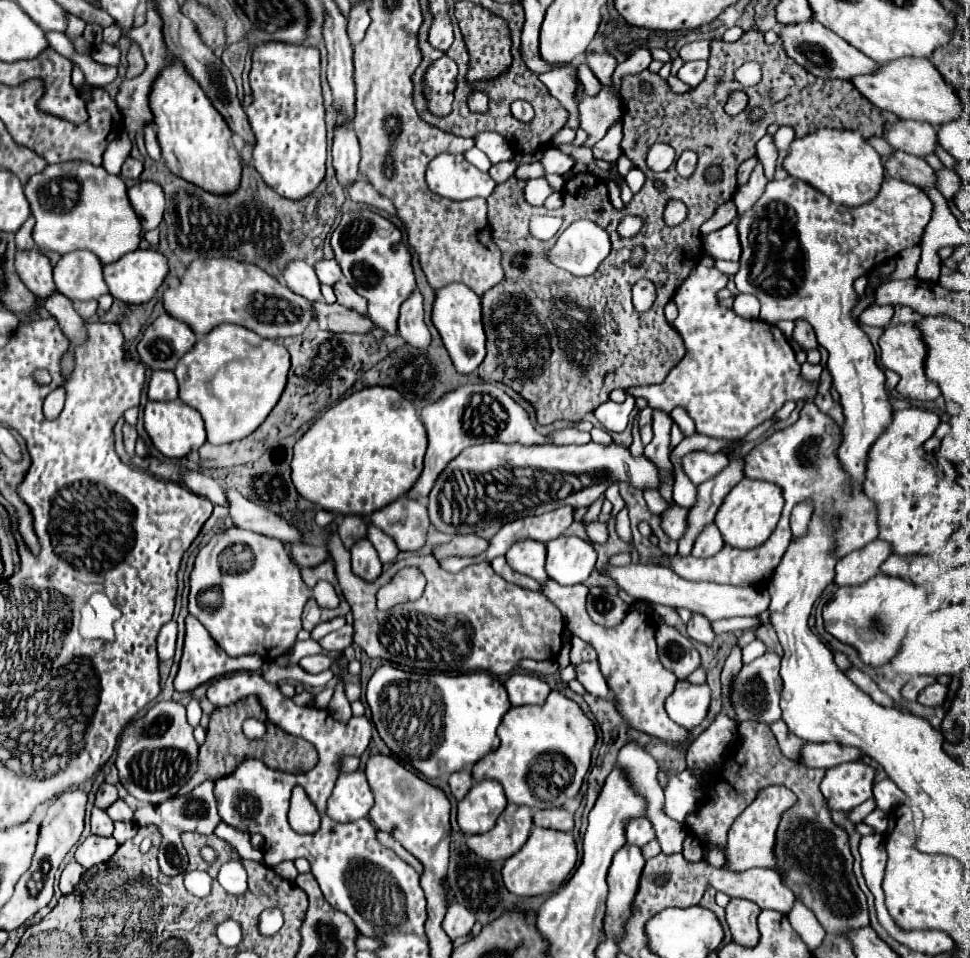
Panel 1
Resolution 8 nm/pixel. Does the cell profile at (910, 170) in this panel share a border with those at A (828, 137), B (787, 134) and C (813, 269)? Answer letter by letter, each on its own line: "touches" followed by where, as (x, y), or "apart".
A: touches (884, 168)
B: apart
C: touches (906, 182)

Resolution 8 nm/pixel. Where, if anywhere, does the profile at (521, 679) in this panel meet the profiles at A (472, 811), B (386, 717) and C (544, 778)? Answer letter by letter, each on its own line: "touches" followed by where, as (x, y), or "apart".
A: apart
B: touches (507, 695)
C: touches (533, 704)

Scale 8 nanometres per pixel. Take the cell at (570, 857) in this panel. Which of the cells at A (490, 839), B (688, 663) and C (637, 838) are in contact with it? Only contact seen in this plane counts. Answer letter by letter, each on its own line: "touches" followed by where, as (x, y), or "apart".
A: touches (521, 847)
B: apart
C: apart

